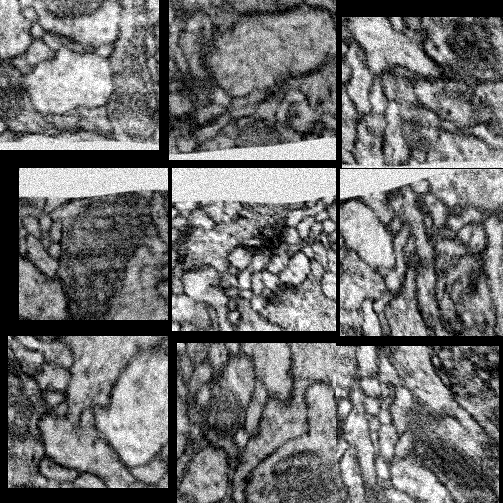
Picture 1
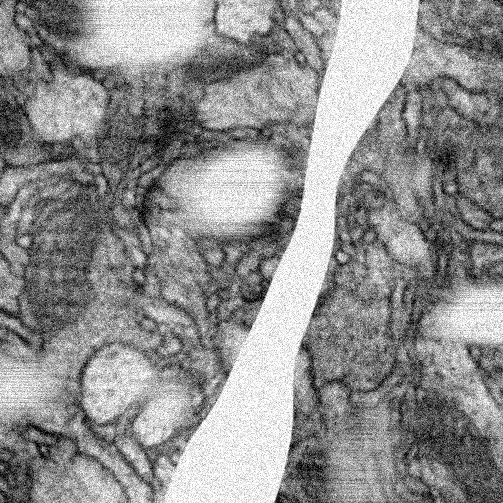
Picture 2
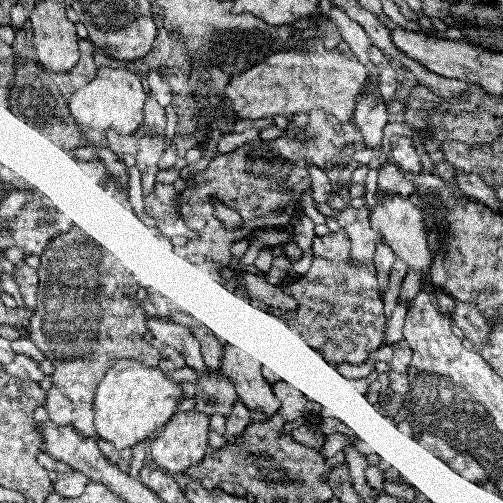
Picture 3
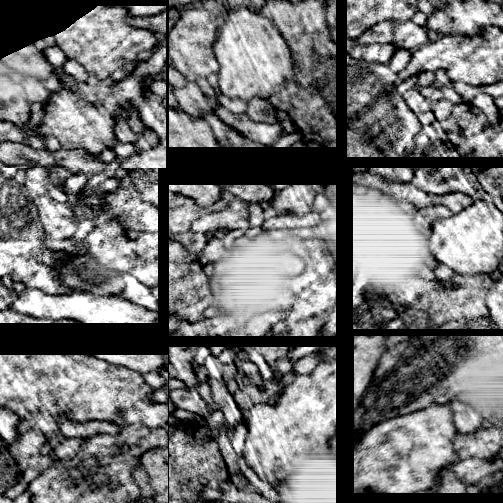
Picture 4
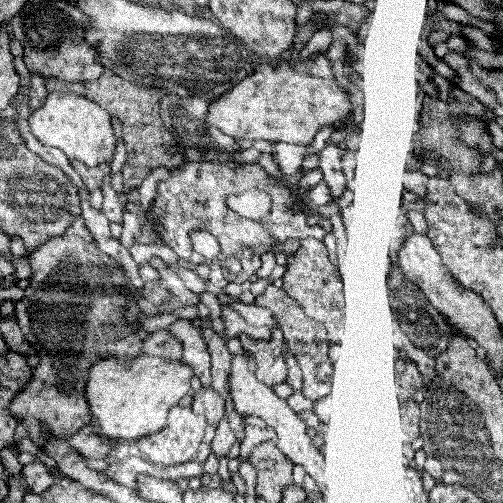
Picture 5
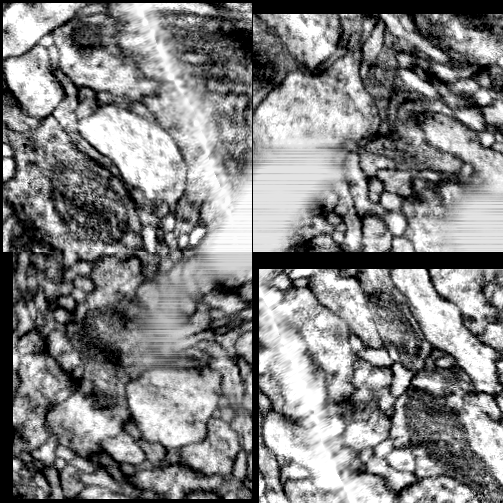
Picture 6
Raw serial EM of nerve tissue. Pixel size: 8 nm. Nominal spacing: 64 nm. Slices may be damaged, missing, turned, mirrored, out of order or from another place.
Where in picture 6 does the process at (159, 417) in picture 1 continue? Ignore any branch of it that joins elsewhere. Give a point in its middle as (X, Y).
(171, 402)

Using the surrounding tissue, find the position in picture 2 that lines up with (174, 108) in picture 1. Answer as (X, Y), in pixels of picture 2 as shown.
(144, 130)

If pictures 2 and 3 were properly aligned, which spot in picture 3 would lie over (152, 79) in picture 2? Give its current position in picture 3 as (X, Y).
(175, 64)

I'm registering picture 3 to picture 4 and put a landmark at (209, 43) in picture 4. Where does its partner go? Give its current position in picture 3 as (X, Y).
(172, 434)

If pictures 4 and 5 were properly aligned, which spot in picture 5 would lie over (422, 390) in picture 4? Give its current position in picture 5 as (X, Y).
(209, 42)

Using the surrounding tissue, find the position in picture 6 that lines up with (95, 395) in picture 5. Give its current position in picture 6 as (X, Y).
(133, 404)

